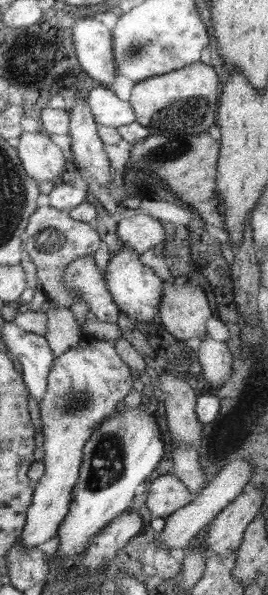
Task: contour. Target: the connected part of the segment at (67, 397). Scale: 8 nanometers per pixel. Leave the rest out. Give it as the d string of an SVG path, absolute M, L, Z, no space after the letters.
M85 334L80 344L58 356L48 379L48 390L39 403L44 444L46 474L35 484L32 505L20 543L36 548L58 534L62 522L70 515L86 444L106 419L116 415L118 402L134 390L134 371L120 358L116 341L100 340Z

